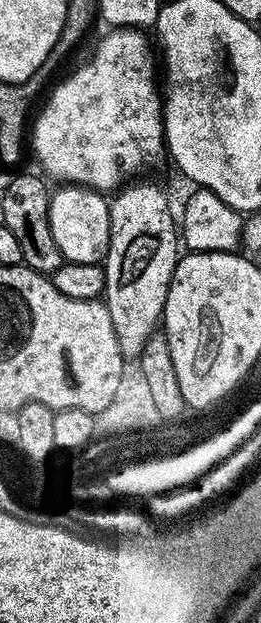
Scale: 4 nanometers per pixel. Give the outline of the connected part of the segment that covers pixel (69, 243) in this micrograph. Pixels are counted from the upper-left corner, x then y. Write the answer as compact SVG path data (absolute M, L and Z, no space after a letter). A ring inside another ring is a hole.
M64 184L59 189L50 200L50 232L54 232L54 240L58 243L64 261L103 263L110 244L109 199L103 193L89 190L87 186Z

